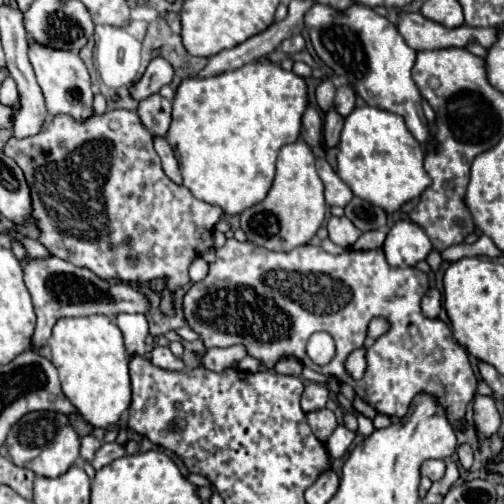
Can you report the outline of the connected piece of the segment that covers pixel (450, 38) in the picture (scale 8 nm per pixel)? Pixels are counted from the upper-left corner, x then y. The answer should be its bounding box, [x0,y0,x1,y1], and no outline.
[398,12,498,52]

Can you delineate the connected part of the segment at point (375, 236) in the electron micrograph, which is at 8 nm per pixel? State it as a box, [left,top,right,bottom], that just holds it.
[352,230,384,250]

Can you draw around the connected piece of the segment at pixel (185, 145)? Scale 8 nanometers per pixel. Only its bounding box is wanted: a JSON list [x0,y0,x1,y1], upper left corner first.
[168,62,308,216]

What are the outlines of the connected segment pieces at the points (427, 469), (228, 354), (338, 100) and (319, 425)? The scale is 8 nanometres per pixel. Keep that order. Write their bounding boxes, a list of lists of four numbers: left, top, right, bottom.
[[422,460,446,482],[202,344,246,372],[334,86,356,116],[306,408,338,442]]

